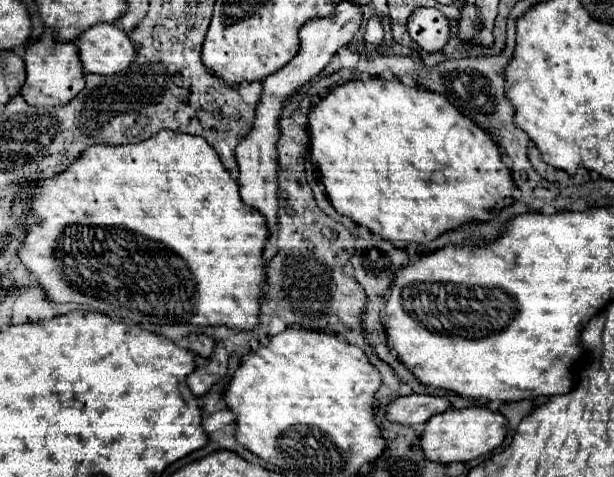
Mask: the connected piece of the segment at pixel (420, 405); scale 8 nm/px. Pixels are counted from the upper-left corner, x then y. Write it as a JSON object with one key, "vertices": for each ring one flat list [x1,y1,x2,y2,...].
{"vertices":[[410,394,400,396,386,406,386,418,390,422,398,422,404,426,416,426,430,420,434,414,446,412,450,402,440,396,426,396,426,394]]}

